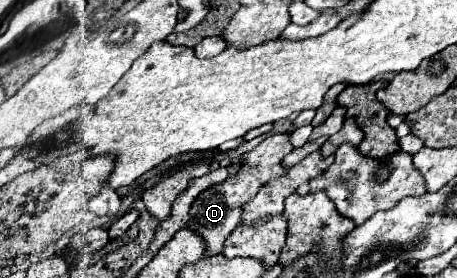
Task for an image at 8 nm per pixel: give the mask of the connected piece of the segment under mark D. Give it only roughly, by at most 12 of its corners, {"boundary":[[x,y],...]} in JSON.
{"boundary":[[273,134],[241,156],[233,178],[193,202],[189,230],[209,256],[241,224],[241,206],[287,172],[293,146]]}

